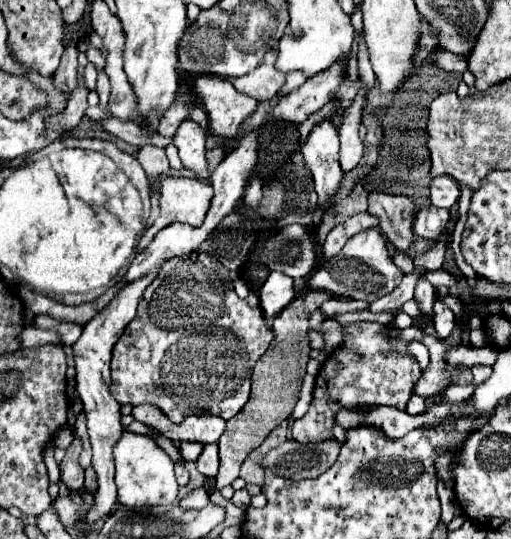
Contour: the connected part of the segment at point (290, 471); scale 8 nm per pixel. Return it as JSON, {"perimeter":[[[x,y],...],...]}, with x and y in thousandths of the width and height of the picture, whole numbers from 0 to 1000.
{"perimeter":[[[562,816],[519,846],[515,868],[534,868],[546,883],[569,891],[620,887],[652,865],[663,827],[659,816],[632,816],[628,824],[585,824],[581,816]]]}

